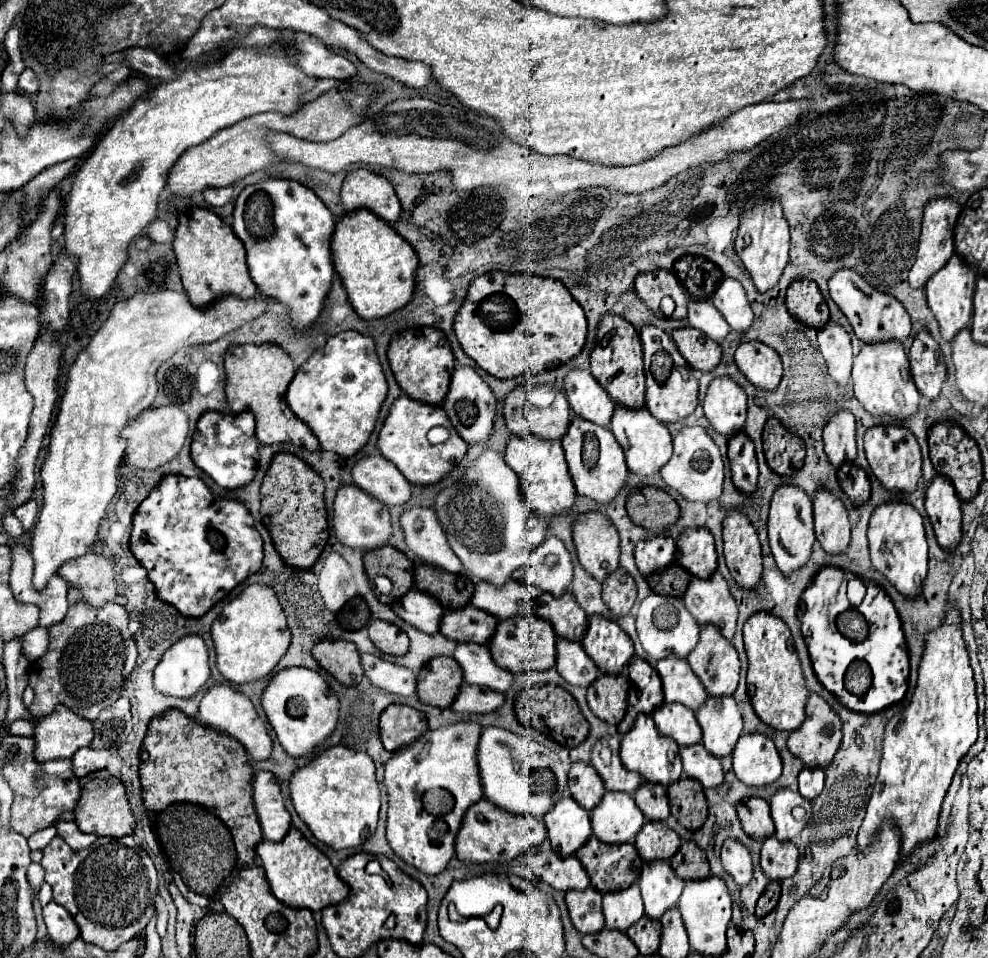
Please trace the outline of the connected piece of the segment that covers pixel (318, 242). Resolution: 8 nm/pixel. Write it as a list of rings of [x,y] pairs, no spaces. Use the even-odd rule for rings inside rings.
[[[267,179],[245,187],[237,197],[233,231],[245,245],[249,275],[259,293],[285,307],[297,331],[311,327],[325,307],[335,275],[331,261],[335,219],[331,211],[297,181]]]

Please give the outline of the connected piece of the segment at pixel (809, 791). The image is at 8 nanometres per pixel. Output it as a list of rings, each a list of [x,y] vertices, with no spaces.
[[[803,769],[799,773],[799,793],[813,801],[825,787],[825,773],[823,769]]]

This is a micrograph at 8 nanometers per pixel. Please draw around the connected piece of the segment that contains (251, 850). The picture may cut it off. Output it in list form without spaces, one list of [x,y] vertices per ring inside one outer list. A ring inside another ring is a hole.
[[[181,711],[165,713],[151,721],[141,751],[139,767],[143,801],[149,811],[163,811],[173,803],[195,803],[219,817],[233,835],[237,847],[237,869],[253,865],[257,845],[263,841],[257,813],[253,809],[253,769],[243,747],[223,733],[215,733],[185,717]]]

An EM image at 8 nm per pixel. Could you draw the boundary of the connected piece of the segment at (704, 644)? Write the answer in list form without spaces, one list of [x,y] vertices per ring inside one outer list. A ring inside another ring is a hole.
[[[701,629],[699,645],[687,657],[693,673],[711,697],[729,697],[739,683],[739,657],[717,629]]]

